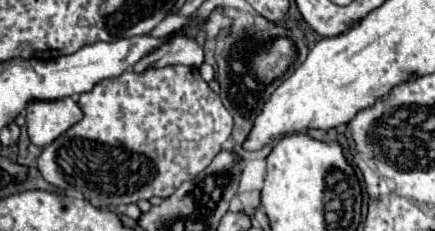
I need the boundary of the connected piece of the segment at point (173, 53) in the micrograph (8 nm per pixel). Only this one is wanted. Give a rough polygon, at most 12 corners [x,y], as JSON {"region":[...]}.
{"region":[[178,33],[132,69],[188,65],[204,61],[196,37]]}

